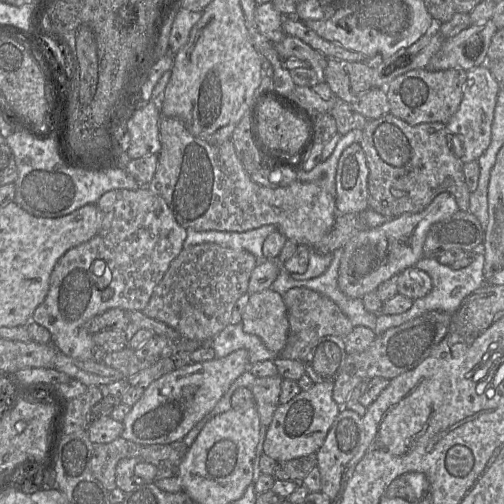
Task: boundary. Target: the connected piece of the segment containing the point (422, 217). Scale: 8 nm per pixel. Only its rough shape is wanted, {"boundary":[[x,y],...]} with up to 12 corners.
{"boundary":[[442,192],[353,236],[338,287],[363,298],[424,257],[430,227],[459,209]]}

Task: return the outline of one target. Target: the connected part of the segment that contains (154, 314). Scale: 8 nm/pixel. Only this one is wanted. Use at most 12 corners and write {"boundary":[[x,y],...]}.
{"boundary":[[183,248],[142,312],[211,340],[248,291],[255,256]]}

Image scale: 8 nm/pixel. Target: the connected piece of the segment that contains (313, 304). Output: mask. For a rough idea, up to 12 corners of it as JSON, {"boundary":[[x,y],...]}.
{"boundary":[[306,287],[283,295],[287,359],[354,328],[328,297]]}

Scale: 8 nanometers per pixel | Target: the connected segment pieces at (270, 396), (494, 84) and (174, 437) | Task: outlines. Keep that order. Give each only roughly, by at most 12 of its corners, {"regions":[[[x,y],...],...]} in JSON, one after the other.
{"regions":[[[280,375],[251,386],[260,423],[267,428],[280,405]],[[488,65],[467,71],[445,124],[469,163],[491,143],[502,85]],[[246,349],[145,388],[121,437],[183,440],[248,370]]]}

